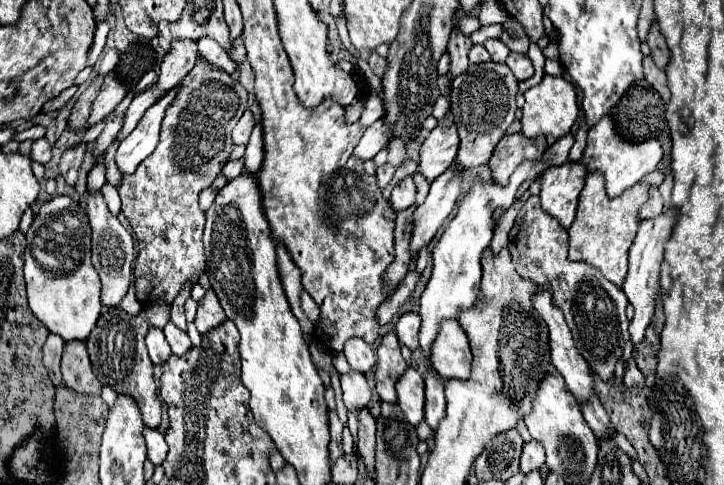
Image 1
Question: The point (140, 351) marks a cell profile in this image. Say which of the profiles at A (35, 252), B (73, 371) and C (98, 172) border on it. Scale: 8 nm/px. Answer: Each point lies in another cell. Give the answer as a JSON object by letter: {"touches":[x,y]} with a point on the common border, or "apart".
{"A":{"touches":[96,323]},"B":{"touches":[91,364]},"C":"apart"}

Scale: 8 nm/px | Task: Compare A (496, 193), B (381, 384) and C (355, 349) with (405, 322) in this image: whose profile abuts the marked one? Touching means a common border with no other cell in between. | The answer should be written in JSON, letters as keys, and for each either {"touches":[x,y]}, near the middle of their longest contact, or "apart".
{"A":{"touches":[419,329]},"B":{"touches":[397,337]},"C":"apart"}

